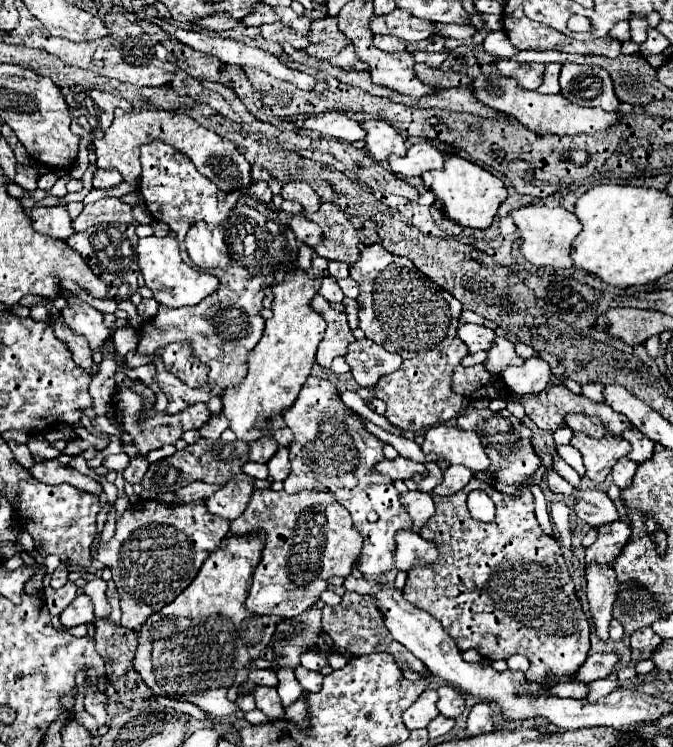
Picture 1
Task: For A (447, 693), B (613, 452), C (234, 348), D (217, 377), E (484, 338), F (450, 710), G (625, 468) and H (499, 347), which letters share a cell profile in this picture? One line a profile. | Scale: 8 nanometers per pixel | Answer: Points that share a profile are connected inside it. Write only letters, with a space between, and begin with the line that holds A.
A F
B
C D
E
G
H

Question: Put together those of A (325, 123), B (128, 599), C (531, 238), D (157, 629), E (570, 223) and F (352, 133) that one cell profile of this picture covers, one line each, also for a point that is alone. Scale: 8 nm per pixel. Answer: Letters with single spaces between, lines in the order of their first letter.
A F
B
C E
D

